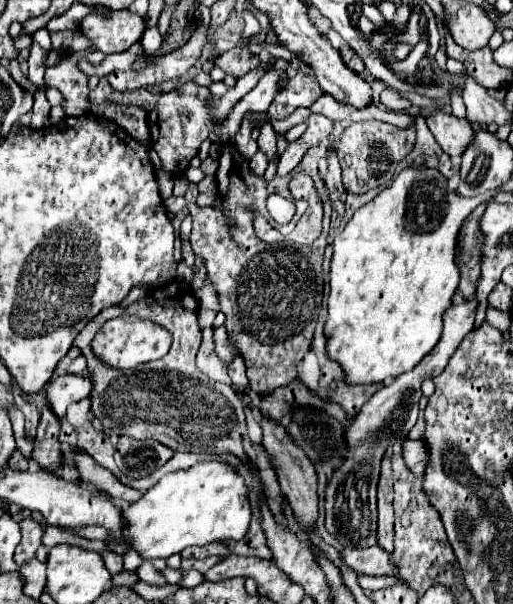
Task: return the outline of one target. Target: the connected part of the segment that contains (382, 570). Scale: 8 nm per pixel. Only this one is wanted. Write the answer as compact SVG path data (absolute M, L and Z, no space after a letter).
M380 545L368 549L344 549L342 561L364 575L394 575L396 565L392 563L392 553L386 553Z

